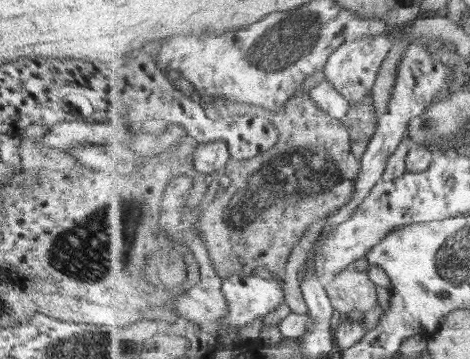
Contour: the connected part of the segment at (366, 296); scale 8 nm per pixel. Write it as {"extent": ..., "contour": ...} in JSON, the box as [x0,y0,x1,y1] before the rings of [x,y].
{"extent":[325,271,378,313],"contour":[[[342,271],[325,280],[325,287],[333,306],[340,313],[351,310],[368,312],[378,304],[376,285],[366,271]]]}

